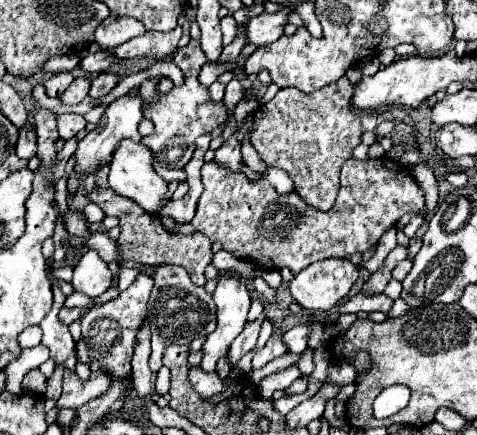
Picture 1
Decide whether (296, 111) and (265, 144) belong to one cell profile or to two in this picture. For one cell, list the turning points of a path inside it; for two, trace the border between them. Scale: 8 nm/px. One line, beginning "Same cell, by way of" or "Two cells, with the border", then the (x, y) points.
Same cell, by way of (287, 133), (268, 146)

